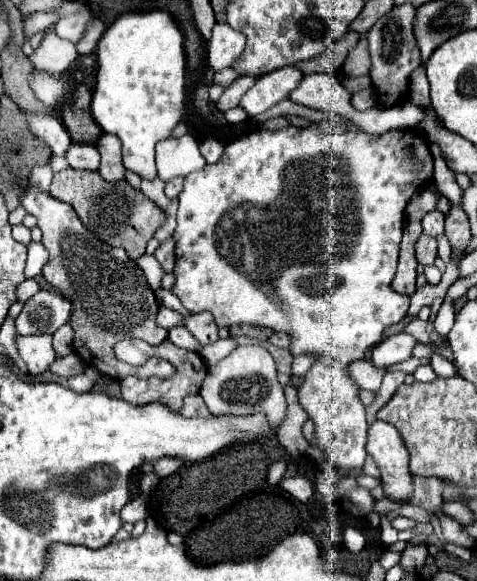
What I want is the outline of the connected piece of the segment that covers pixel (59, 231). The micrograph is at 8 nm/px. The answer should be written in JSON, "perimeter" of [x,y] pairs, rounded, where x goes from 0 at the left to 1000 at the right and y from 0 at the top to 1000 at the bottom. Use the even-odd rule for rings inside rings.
{"perimeter":[[[59,320],[42,334],[42,348],[59,368],[80,375],[88,420],[105,434],[105,448],[88,465],[92,478],[155,523],[147,561],[155,565],[155,599],[172,620],[243,654],[264,647],[356,651],[365,644],[361,627],[331,613],[319,613],[298,630],[260,627],[239,613],[239,592],[260,582],[294,582],[314,596],[335,596],[352,578],[352,568],[340,568],[323,554],[323,540],[331,540],[335,527],[294,458],[273,448],[256,427],[226,423],[197,406],[189,410],[189,399],[147,351],[63,327]]]}

